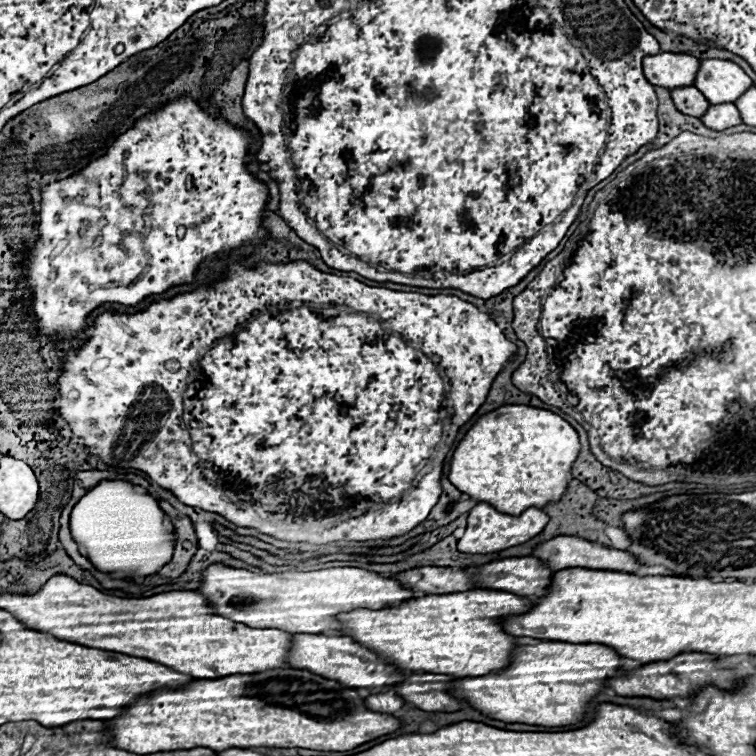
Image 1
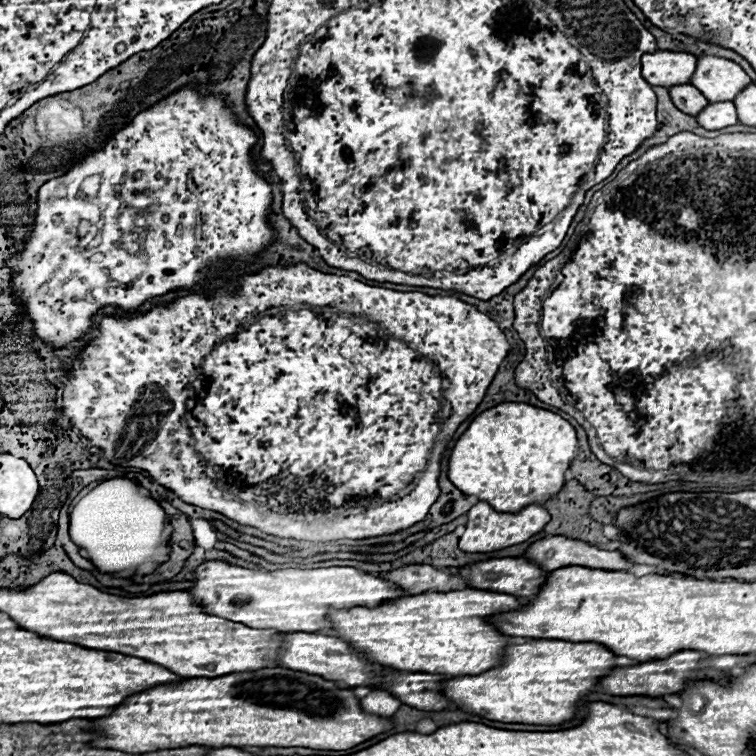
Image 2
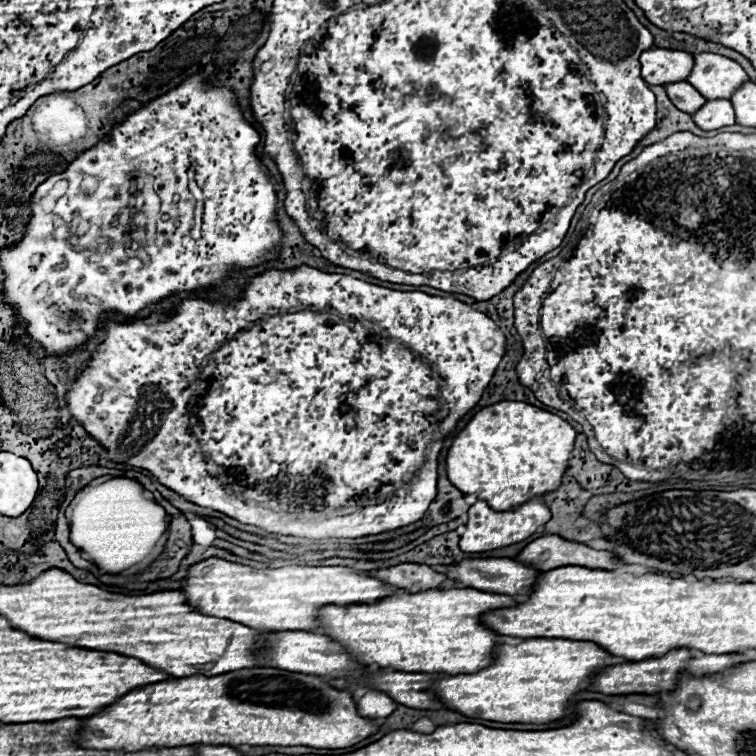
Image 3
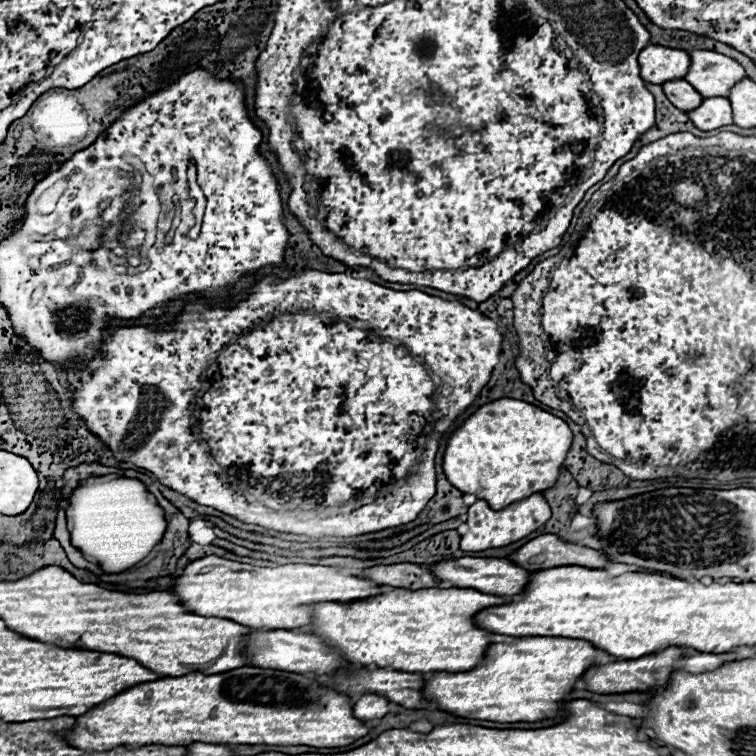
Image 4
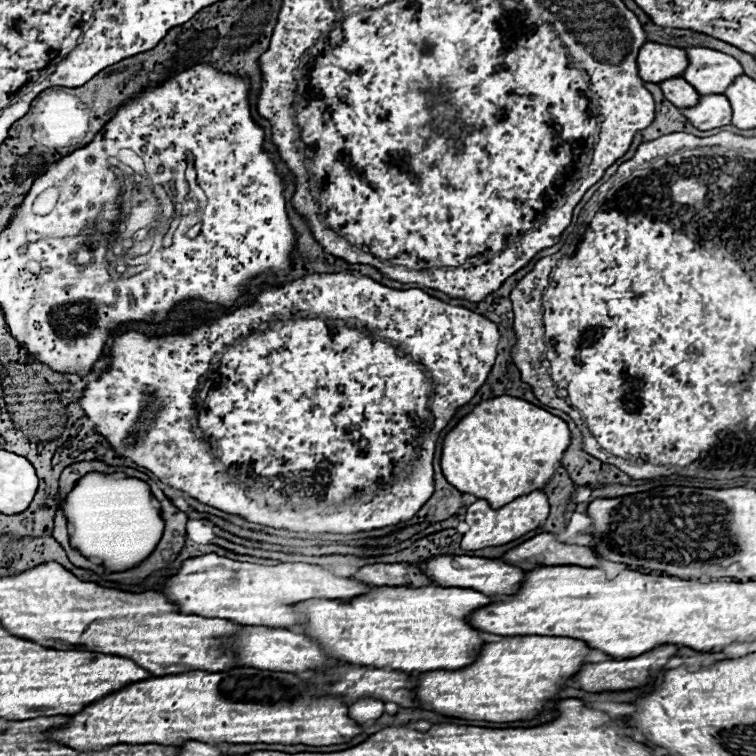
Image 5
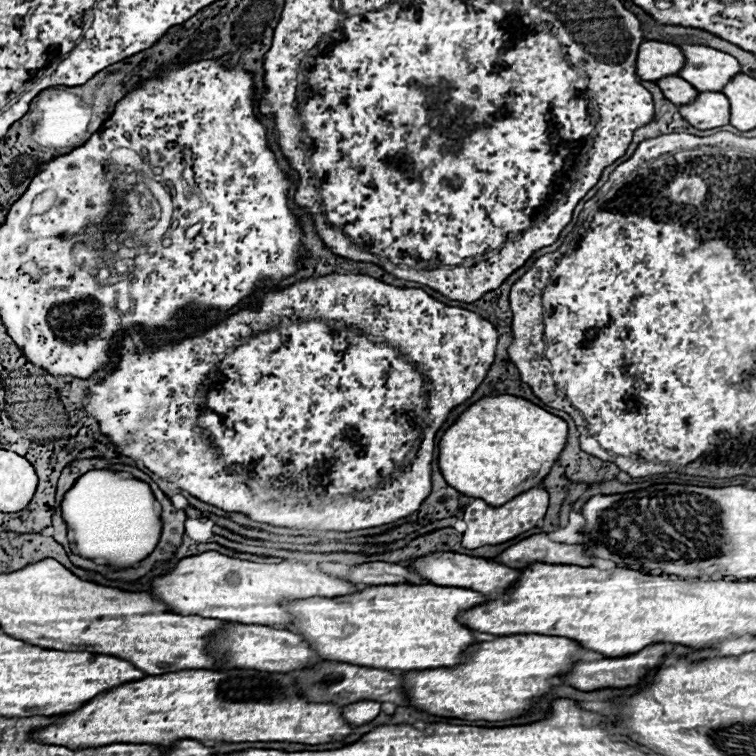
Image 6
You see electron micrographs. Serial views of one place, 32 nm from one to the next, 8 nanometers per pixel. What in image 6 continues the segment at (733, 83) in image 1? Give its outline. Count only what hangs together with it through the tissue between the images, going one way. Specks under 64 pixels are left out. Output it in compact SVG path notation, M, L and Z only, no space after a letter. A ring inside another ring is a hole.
M680 44L680 50L684 52L684 66L678 76L698 92L720 92L730 76L740 72L736 58L722 50L702 44Z

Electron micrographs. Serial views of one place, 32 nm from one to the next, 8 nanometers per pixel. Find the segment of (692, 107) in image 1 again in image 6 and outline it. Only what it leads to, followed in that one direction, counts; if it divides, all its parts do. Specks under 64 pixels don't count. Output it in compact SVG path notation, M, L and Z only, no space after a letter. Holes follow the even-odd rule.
M664 76L664 78L656 80L656 84L666 94L666 98L672 100L672 104L676 104L676 106L688 104L696 98L696 90L680 76Z

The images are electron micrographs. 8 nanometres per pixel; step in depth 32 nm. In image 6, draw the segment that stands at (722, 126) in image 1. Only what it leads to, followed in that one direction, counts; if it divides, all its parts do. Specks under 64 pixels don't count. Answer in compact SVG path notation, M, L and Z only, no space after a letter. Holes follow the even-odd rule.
M700 92L694 102L682 104L678 110L698 130L730 124L730 104L722 92Z

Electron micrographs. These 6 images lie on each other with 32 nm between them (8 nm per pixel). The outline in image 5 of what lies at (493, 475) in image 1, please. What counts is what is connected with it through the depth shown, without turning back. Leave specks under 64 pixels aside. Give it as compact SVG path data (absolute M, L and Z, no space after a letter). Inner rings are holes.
M498 396L476 404L444 436L440 466L456 490L484 498L492 508L502 508L516 496L544 488L570 442L568 424L514 396Z

